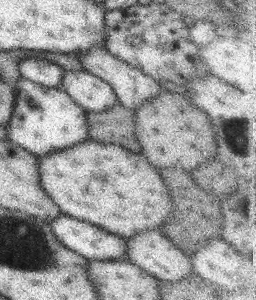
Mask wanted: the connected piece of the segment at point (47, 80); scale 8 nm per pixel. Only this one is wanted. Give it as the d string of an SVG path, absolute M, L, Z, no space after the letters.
M26 56L19 61L19 75L42 87L61 88L65 71L60 66L38 56Z

